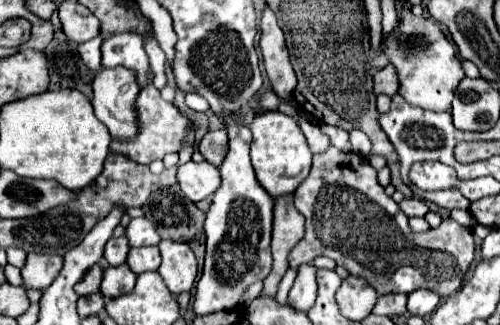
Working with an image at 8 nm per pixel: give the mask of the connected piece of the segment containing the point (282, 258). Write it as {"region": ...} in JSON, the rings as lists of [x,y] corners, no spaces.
{"region":[[[284,195],[276,199],[274,205],[274,229],[272,229],[272,271],[264,279],[264,295],[274,297],[278,291],[278,283],[284,277],[288,263],[286,257],[290,249],[302,239],[304,235],[304,217],[296,211],[292,203],[292,195]]]}

